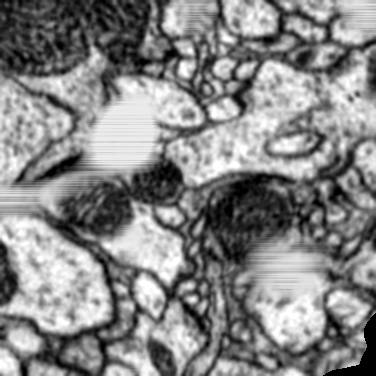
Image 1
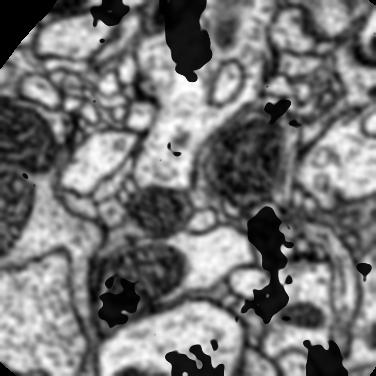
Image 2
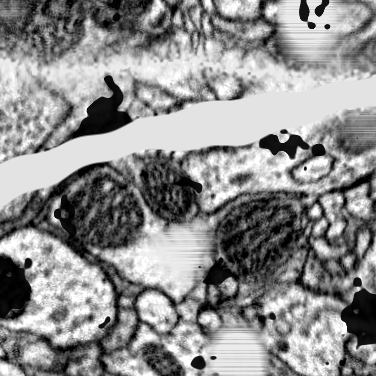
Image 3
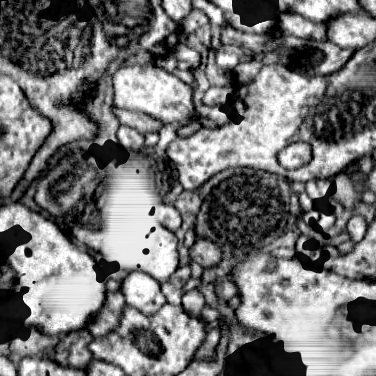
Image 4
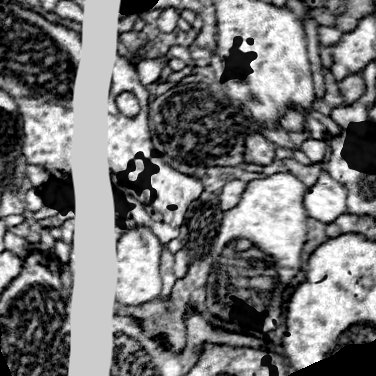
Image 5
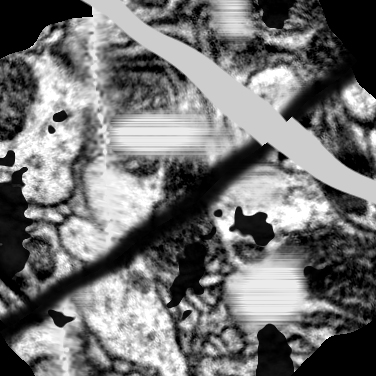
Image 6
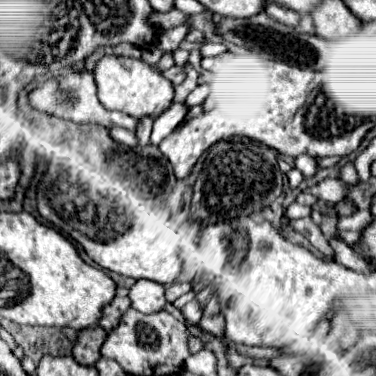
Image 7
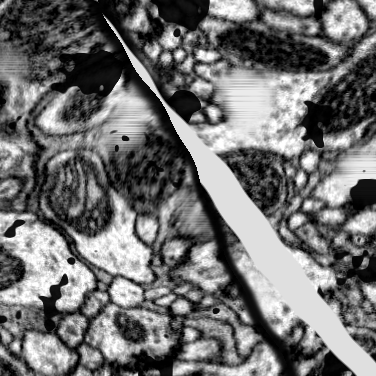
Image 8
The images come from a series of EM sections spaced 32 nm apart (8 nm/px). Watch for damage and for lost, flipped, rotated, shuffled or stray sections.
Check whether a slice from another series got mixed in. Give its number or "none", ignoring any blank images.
none

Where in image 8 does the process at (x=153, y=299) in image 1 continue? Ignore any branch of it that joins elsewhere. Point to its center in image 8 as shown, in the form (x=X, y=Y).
(x=126, y=292)

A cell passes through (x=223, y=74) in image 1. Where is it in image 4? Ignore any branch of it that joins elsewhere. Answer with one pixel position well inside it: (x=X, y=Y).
(x=228, y=61)

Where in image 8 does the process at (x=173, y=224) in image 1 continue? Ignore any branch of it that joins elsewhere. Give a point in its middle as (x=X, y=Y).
(x=146, y=228)

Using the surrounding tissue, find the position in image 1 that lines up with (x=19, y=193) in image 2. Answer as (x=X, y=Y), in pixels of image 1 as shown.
(x=75, y=46)

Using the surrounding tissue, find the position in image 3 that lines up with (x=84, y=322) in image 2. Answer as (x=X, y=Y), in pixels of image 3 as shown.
(x=35, y=201)

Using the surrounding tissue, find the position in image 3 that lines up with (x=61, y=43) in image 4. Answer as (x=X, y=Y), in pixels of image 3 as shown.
(x=42, y=26)

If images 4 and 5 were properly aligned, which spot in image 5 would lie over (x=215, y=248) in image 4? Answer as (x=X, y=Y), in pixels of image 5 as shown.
(x=251, y=136)

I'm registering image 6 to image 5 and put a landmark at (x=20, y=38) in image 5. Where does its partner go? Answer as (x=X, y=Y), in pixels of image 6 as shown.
(x=366, y=291)

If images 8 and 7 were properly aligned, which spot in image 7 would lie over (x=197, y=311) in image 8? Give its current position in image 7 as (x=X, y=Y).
(x=198, y=321)

